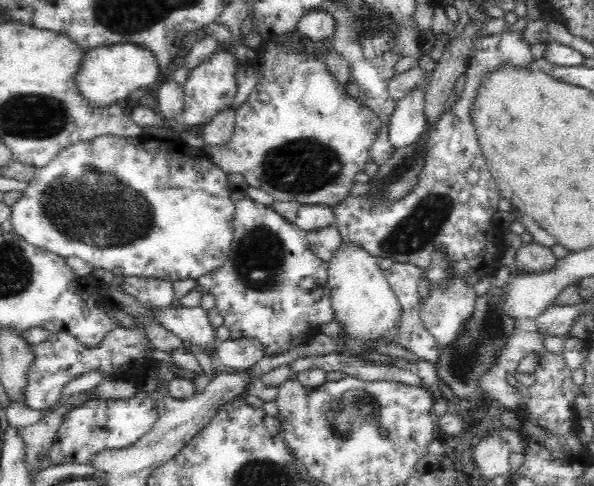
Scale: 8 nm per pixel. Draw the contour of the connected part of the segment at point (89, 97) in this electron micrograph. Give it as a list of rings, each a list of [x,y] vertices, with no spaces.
[[[113,44],[85,51],[74,73],[76,91],[90,108],[108,108],[124,103],[135,90],[148,87],[162,72],[157,69],[155,58],[137,44]]]

